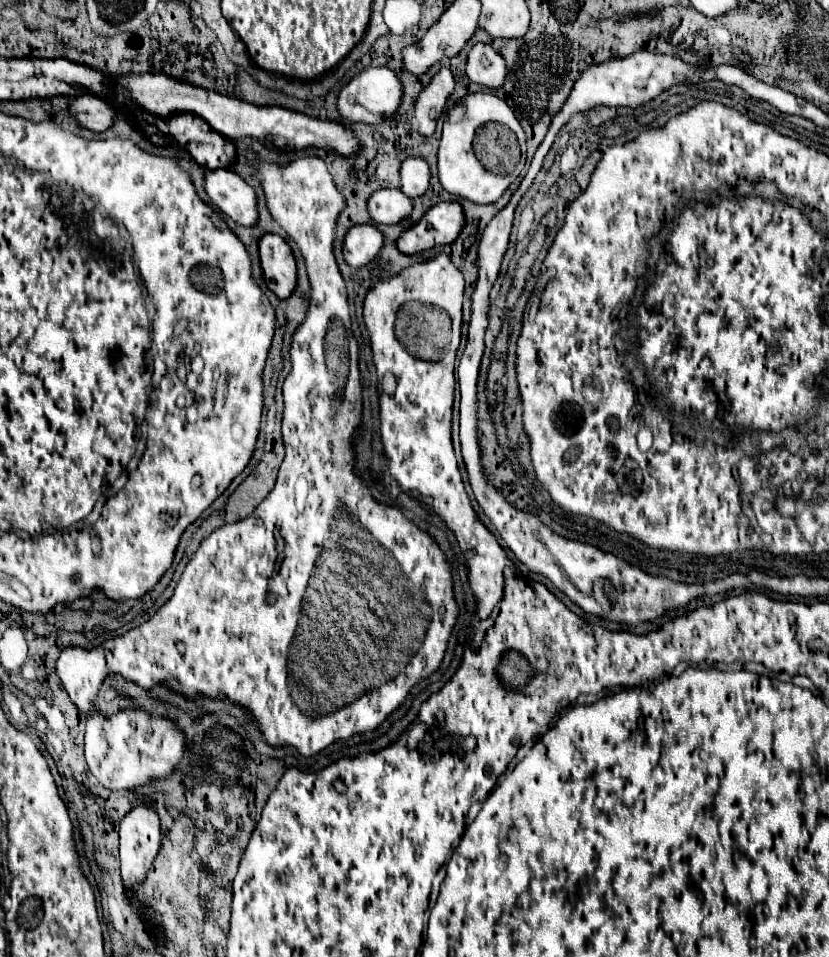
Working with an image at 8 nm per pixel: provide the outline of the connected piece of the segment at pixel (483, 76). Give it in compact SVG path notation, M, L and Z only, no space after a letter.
M485 43L473 45L469 59L467 59L467 77L473 83L479 83L489 89L501 87L505 83L505 59Z

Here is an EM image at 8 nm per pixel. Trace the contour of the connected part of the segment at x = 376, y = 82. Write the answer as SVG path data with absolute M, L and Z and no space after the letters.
M367 67L355 79L351 79L349 85L341 89L337 105L341 111L341 119L347 119L351 123L355 121L381 123L399 109L401 97L403 97L403 83L395 75L395 71L391 71L389 67Z

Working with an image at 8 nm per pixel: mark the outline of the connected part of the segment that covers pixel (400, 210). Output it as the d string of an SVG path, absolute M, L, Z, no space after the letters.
M379 189L369 199L369 215L373 223L401 223L413 211L413 199L401 189Z

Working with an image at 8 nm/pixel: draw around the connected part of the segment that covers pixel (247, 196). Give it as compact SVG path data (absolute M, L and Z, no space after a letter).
M215 169L205 175L209 199L239 225L255 225L259 221L257 195L235 171Z

